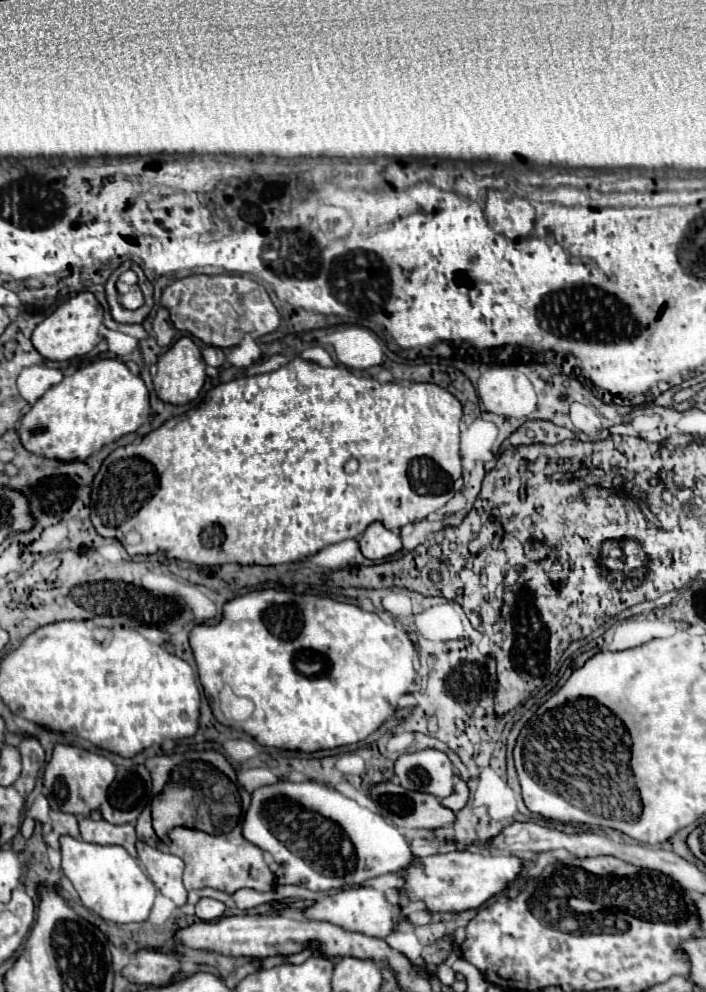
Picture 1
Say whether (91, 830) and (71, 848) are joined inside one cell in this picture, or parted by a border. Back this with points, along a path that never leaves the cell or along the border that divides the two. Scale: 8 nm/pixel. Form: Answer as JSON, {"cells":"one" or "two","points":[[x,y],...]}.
{"cells":"two","points":[[81,838],[88,843],[97,843],[98,845],[119,845],[137,860]]}

